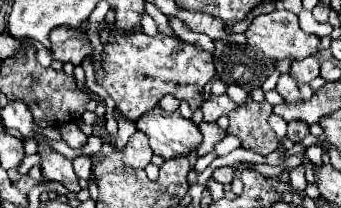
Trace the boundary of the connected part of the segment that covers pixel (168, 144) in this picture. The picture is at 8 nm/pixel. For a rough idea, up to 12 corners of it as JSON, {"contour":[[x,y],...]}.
{"contour":[[178,110],[142,114],[154,154],[170,160],[198,148],[202,134]]}

